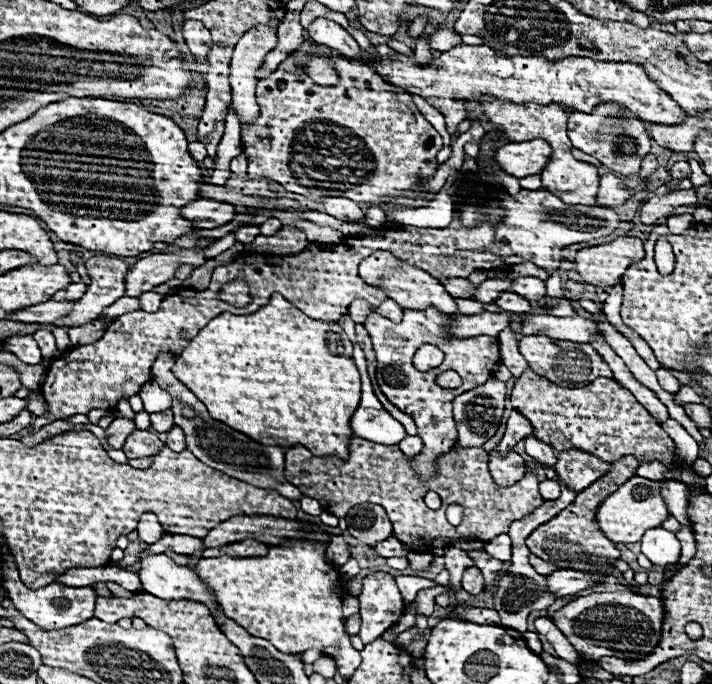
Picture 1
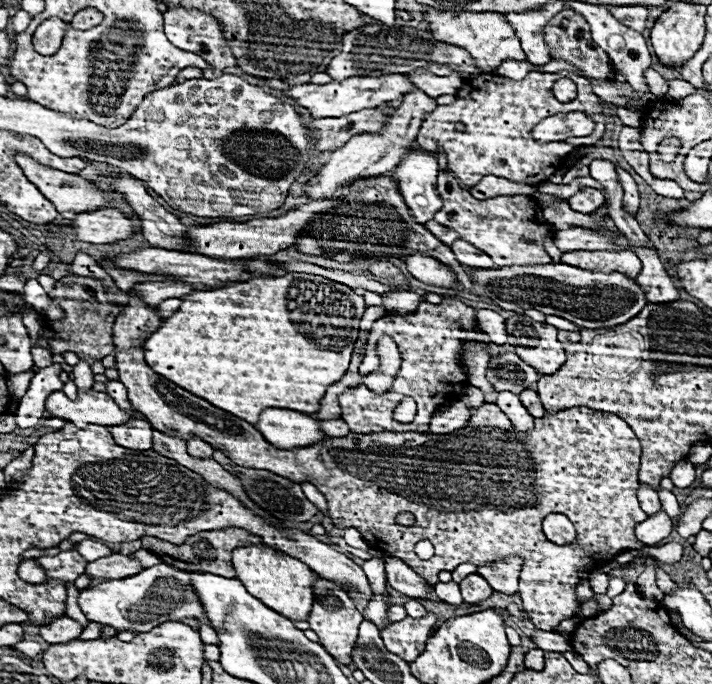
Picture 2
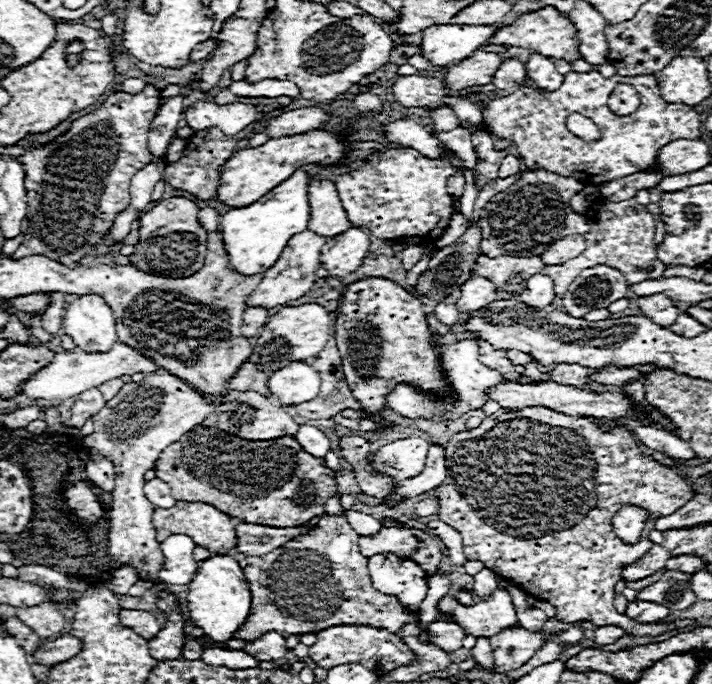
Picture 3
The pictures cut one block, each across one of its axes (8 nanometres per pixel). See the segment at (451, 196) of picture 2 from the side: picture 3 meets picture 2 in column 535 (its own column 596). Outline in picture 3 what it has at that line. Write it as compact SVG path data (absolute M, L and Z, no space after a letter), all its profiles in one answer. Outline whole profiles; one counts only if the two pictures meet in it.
M598 198L586 210L586 220L590 224L590 232L586 234L586 242L588 242L586 250L564 264L544 268L544 272L552 276L554 280L556 294L564 294L568 290L568 284L572 284L572 280L580 276L584 268L592 268L596 264L608 264L612 268L620 268L620 272L628 276L630 284L662 276L666 266L656 256L654 216L646 210L646 206L638 204L634 198L622 200L622 202L610 202L604 198Z

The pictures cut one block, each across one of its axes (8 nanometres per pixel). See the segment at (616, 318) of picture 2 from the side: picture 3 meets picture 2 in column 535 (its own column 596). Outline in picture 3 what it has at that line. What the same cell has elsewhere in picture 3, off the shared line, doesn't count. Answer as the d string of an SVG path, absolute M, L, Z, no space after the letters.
M606 264L592 266L584 270L562 296L562 306L574 318L596 308L608 308L614 300L624 298L628 292L628 282L624 274Z

